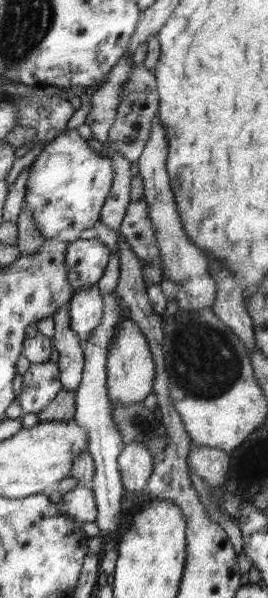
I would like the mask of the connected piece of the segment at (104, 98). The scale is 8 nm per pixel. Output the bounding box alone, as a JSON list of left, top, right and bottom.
[85,54,133,144]

